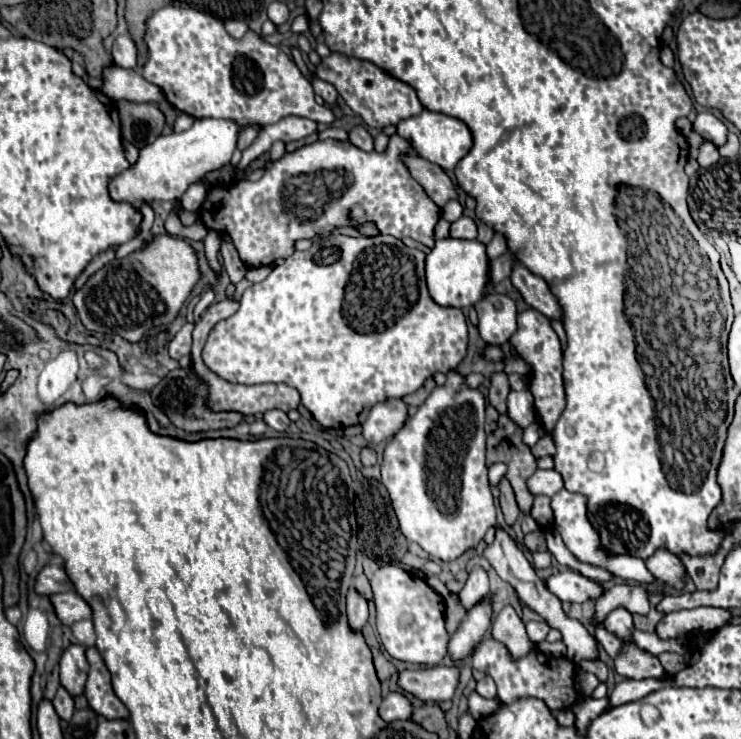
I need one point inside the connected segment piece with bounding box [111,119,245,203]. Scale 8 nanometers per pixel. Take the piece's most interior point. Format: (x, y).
(165, 170)

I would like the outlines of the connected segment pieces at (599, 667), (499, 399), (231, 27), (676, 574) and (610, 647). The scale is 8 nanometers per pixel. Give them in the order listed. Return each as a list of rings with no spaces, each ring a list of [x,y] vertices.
[[[599,661],[599,663],[579,663],[579,671],[591,671],[591,673],[597,675],[597,679],[601,683],[607,681],[607,665],[603,661]]]
[[[505,373],[491,375],[491,387],[489,387],[489,403],[501,413],[507,413],[507,395],[509,395],[509,381]]]
[[[227,21],[227,23],[225,23],[225,29],[229,31],[231,37],[241,39],[241,37],[245,35],[245,31],[249,29],[249,25],[247,25],[245,21]]]
[[[657,549],[651,557],[645,559],[647,569],[653,573],[657,579],[665,579],[669,585],[683,589],[683,565],[679,563],[679,557],[667,549]]]
[[[597,623],[597,625],[595,625],[595,637],[597,637],[597,641],[603,645],[603,649],[605,649],[611,657],[615,657],[615,655],[621,651],[621,641],[619,641],[613,633],[609,633],[603,623]]]

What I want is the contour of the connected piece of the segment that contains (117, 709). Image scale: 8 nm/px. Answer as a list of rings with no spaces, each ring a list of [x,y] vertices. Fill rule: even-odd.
[[[87,647],[85,653],[87,653],[87,661],[91,665],[89,679],[85,685],[87,703],[93,707],[93,711],[97,715],[101,715],[105,719],[127,719],[129,721],[129,711],[113,691],[111,679],[109,679],[109,669],[105,667],[99,651],[95,647]]]

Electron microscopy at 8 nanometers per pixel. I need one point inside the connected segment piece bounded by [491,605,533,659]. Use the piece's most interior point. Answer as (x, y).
(507, 627)

